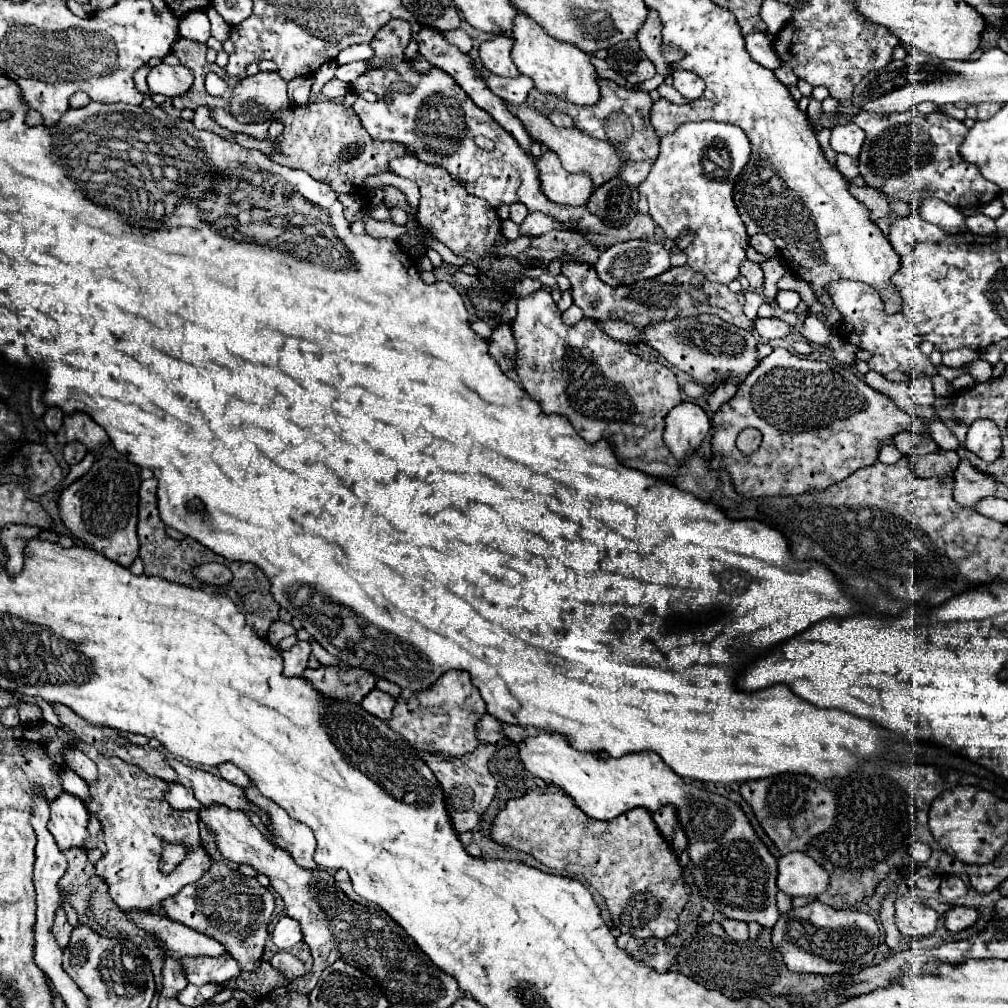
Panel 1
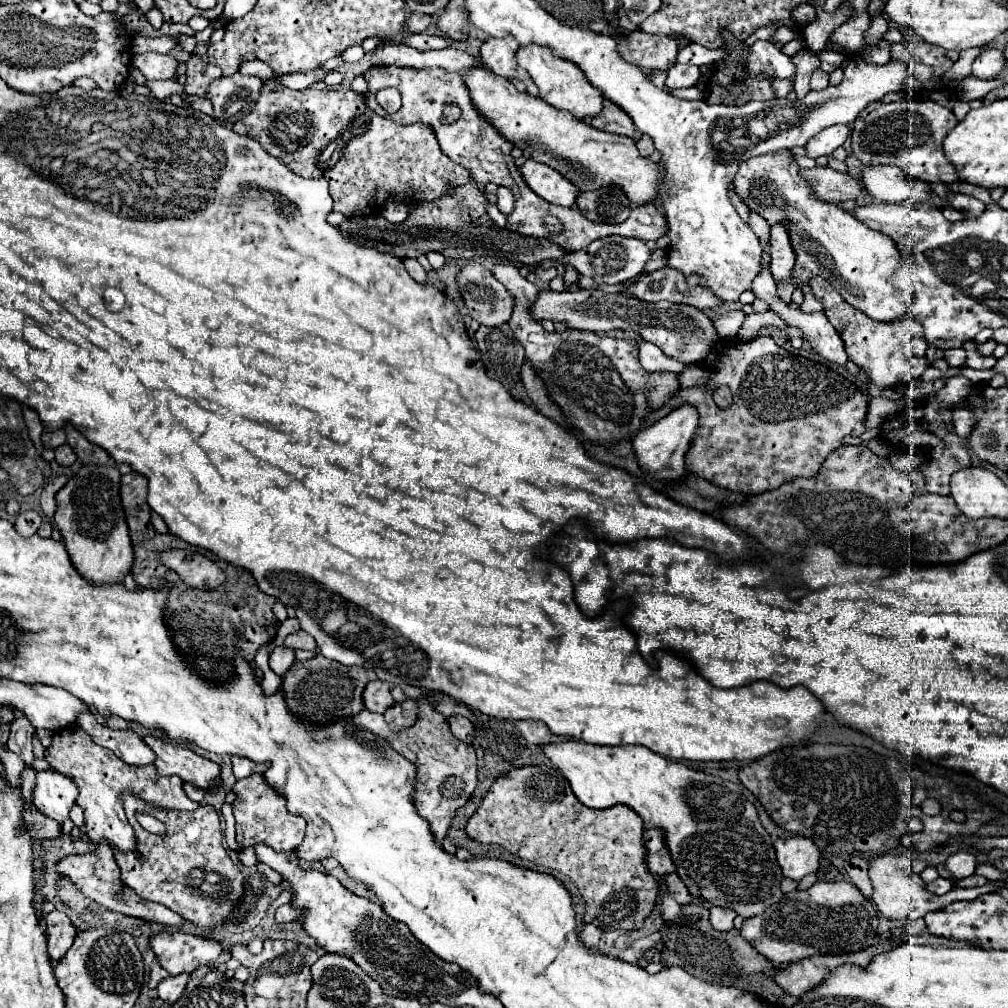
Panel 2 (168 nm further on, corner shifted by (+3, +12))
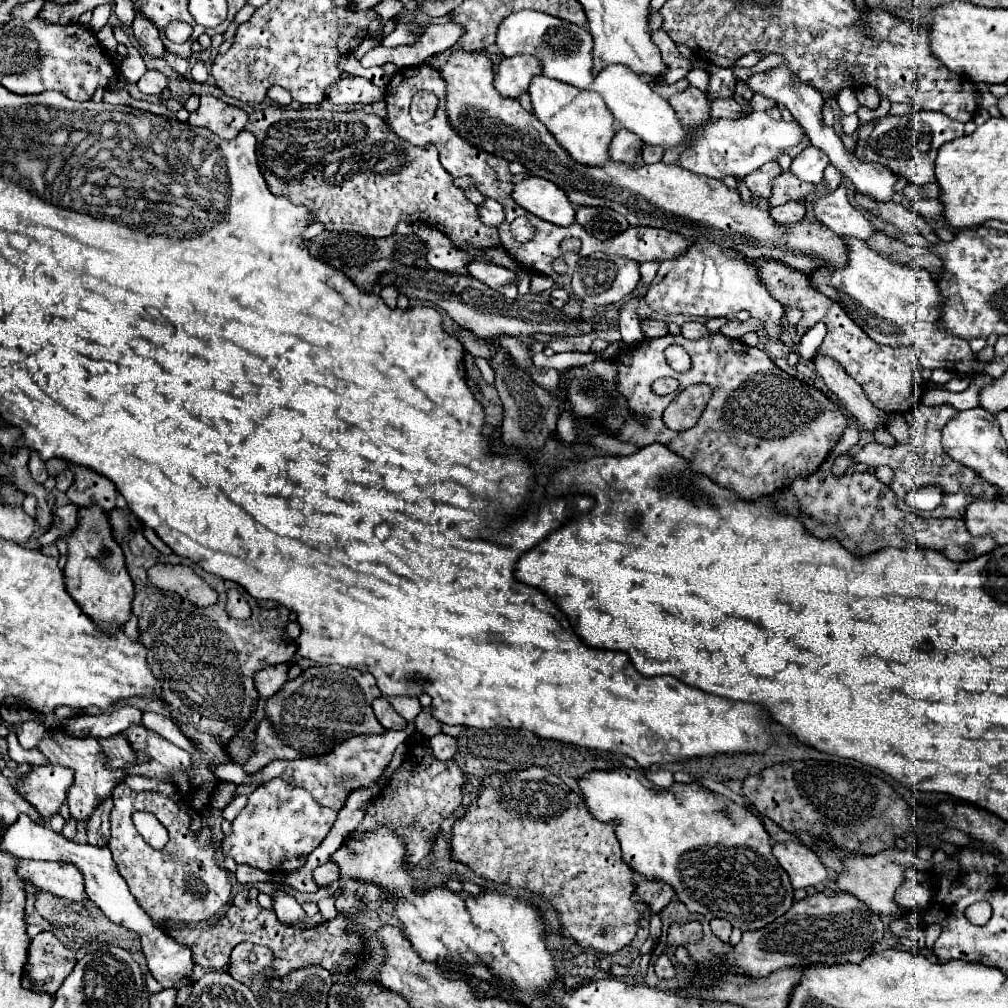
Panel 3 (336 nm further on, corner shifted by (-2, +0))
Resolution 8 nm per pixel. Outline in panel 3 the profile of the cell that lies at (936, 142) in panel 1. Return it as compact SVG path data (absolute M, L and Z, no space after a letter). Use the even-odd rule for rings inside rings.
M920 111L906 117L886 115L876 121L868 121L860 125L856 157L864 159L866 163L880 163L890 171L894 171L898 177L906 177L914 185L936 183L934 159L938 149L944 143L962 135L964 135L964 125L946 117L944 113Z

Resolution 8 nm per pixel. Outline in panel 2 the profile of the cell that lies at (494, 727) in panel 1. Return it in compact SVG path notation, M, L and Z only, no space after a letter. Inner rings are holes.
M459 715L457 717L449 717L447 723L449 723L449 729L451 729L455 739L459 739L463 743L471 743L475 729L473 729L473 725L471 725L471 721L467 717L459 717Z

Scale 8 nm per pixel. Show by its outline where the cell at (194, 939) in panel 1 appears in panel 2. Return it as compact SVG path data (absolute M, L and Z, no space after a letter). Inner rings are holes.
M99 841L97 849L95 849L95 861L91 861L91 865L57 865L57 873L61 877L67 877L81 893L85 893L89 899L105 905L107 909L111 911L117 911L117 913L123 913L123 915L129 915L129 917L139 917L139 919L145 919L145 921L159 921L163 925L169 925L169 927L179 927L185 923L185 919L181 915L175 915L171 909L159 905L159 903L151 903L151 901L145 901L145 899L139 899L127 885L121 883L119 879L119 867L113 859L113 851L111 851L111 845L107 845L105 841Z

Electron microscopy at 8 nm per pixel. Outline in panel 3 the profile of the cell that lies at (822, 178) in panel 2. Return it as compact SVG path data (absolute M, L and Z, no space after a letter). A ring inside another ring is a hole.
M782 173L772 181L772 197L770 197L770 207L784 205L788 201L802 201L808 203L812 201L812 195L816 193L814 183L804 183L796 179L792 173Z

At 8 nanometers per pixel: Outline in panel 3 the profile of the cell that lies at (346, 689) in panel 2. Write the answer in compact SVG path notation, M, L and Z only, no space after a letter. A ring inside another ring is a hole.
M338 665L308 667L266 701L266 715L286 745L310 755L324 755L352 735L384 733L372 711L374 697L380 697L380 689L368 673Z

